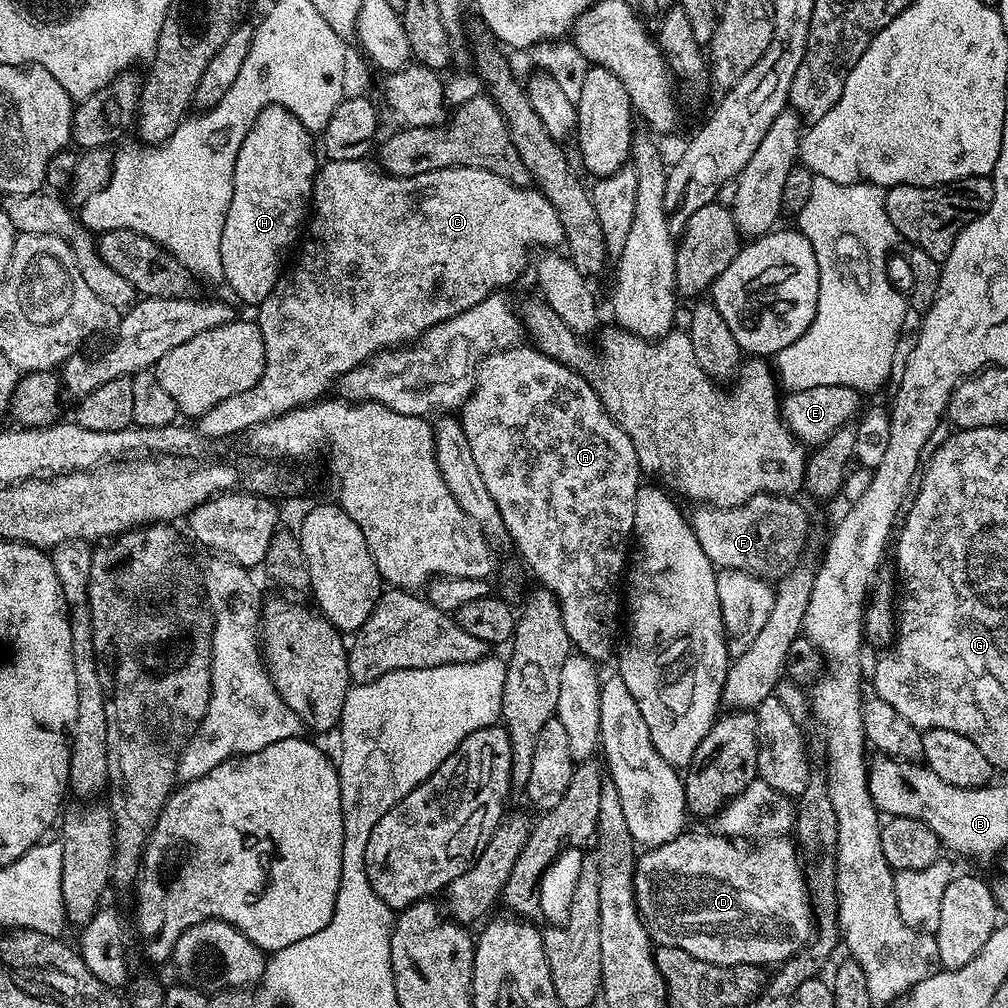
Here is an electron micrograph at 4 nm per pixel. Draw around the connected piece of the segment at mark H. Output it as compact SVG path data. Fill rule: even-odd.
M271 104L258 114L238 150L238 158L234 162L234 190L226 210L220 253L224 271L223 283L229 284L233 294L244 304L263 305L264 299L270 294L270 290L274 290L285 271L284 259L288 256L288 247L296 239L296 243L301 239L306 217L310 212L312 182L316 178L318 167L312 139L313 133L289 109Z

